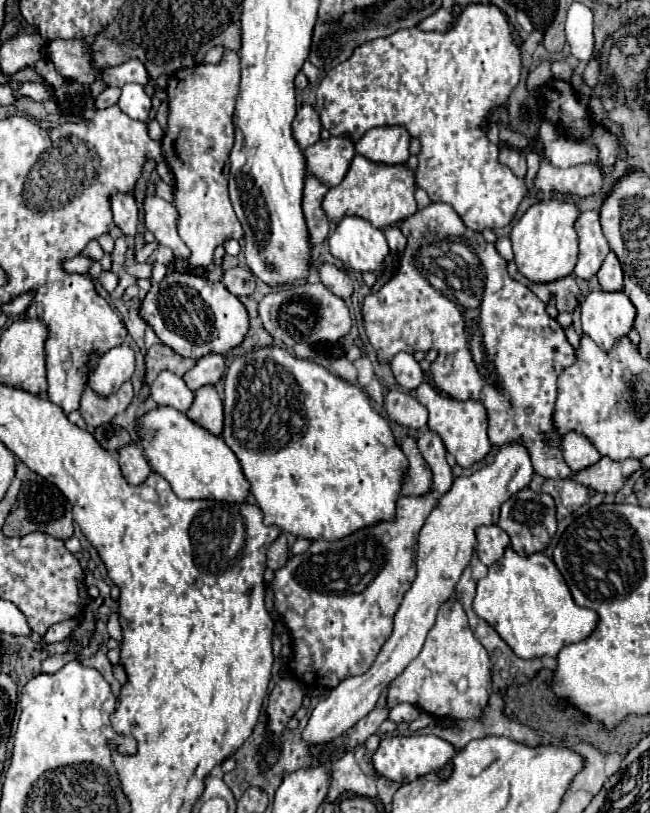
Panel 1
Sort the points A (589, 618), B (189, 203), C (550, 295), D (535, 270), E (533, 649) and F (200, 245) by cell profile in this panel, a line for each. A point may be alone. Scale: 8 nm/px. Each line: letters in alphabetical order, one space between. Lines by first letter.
A E
B F
C
D

